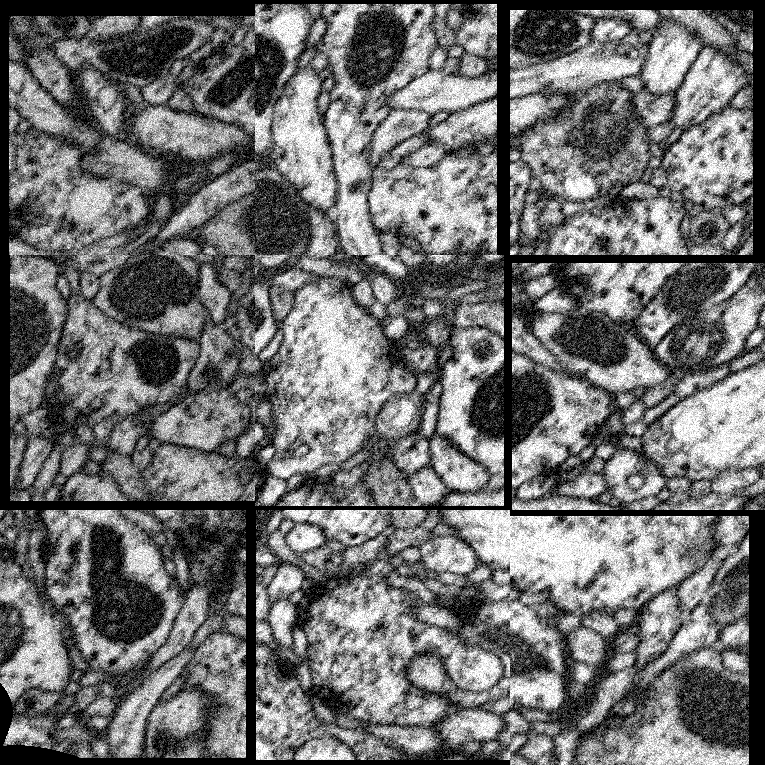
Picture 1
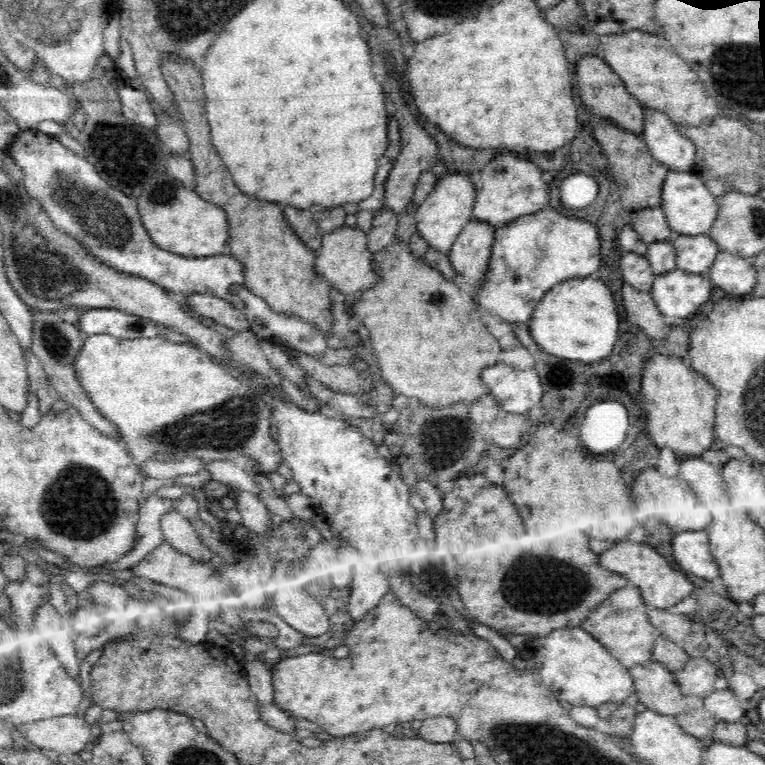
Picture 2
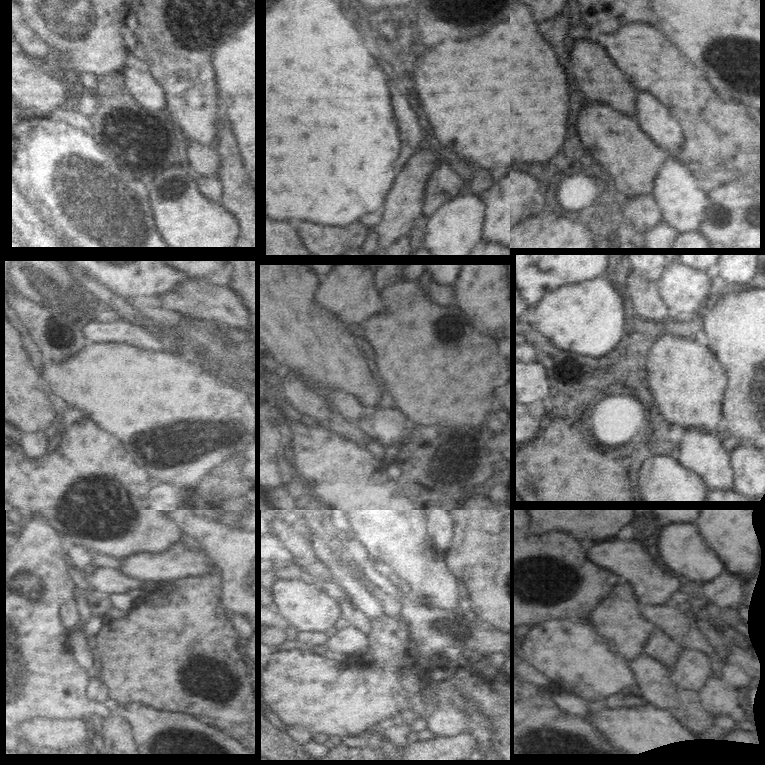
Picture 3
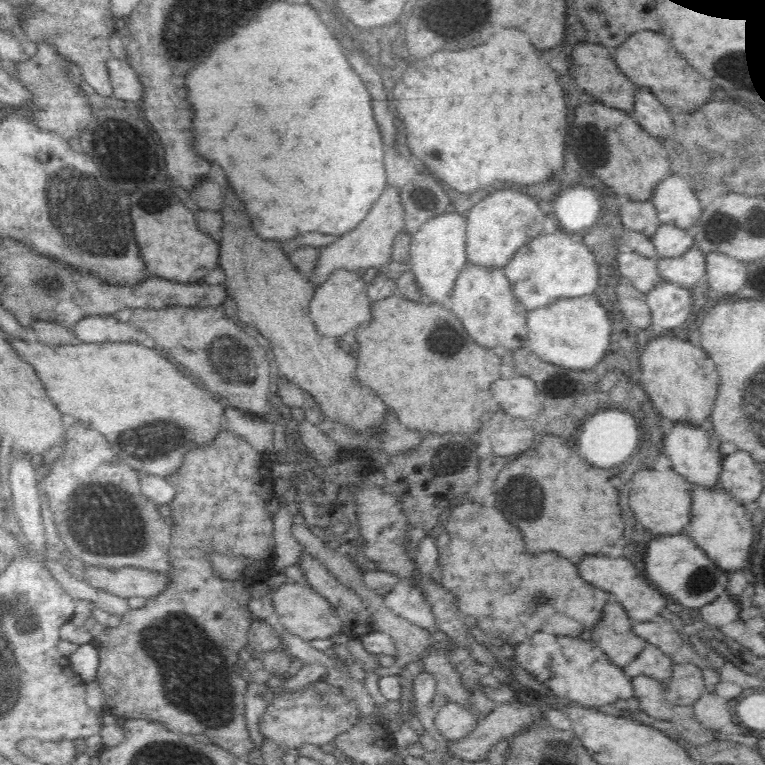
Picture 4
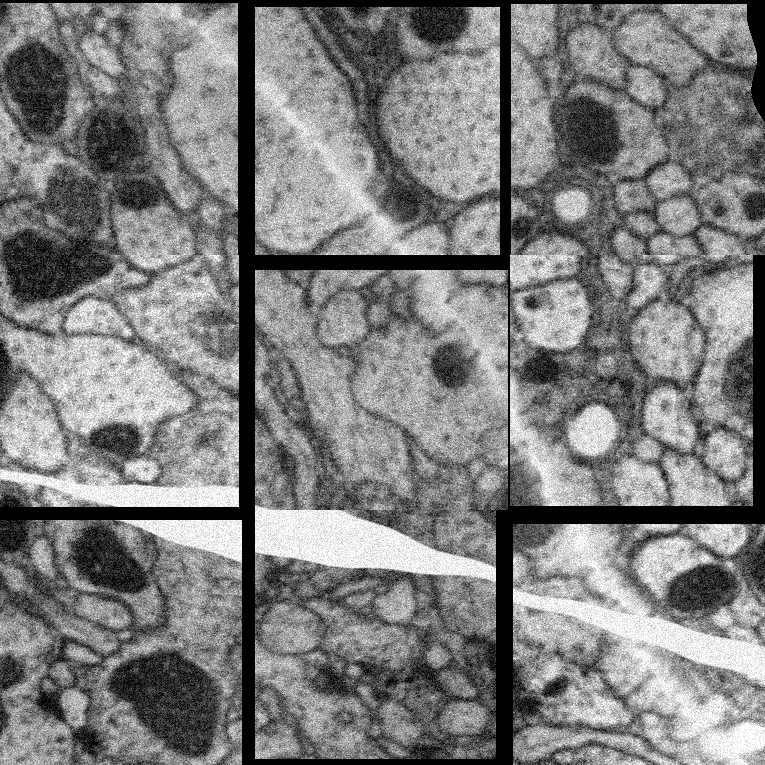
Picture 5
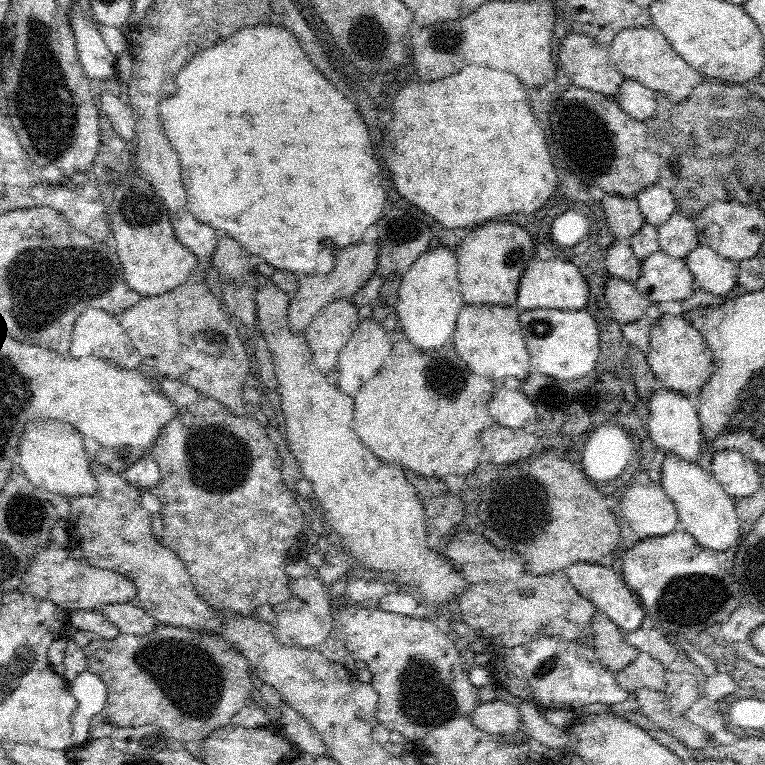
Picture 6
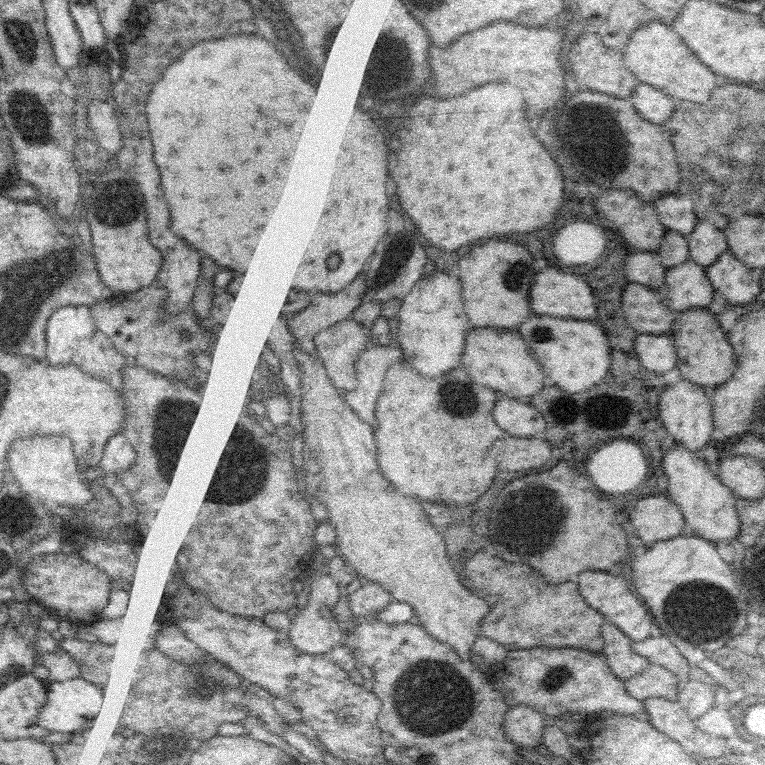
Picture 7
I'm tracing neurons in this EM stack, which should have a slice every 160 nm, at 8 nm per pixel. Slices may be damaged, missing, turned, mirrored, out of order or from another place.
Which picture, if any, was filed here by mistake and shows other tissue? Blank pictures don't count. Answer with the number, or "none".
1

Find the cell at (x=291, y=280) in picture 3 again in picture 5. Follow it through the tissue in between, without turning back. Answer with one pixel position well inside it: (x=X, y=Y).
(x=363, y=446)

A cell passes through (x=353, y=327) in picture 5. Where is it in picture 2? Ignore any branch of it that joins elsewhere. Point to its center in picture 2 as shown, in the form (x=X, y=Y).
(x=345, y=263)

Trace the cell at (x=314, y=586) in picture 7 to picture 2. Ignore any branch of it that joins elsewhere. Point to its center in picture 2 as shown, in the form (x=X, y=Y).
(x=307, y=616)

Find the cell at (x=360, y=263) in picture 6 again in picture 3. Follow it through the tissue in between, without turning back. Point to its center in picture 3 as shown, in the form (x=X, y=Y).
(x=404, y=205)

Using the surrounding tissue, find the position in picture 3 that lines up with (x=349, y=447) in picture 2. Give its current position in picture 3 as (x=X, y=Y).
(x=360, y=456)

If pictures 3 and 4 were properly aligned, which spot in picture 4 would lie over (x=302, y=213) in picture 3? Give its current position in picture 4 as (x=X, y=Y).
(x=291, y=214)

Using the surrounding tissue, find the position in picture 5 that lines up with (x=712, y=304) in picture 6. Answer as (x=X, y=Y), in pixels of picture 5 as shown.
(x=701, y=273)

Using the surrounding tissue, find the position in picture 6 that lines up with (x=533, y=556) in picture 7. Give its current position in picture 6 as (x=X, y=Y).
(x=520, y=552)

